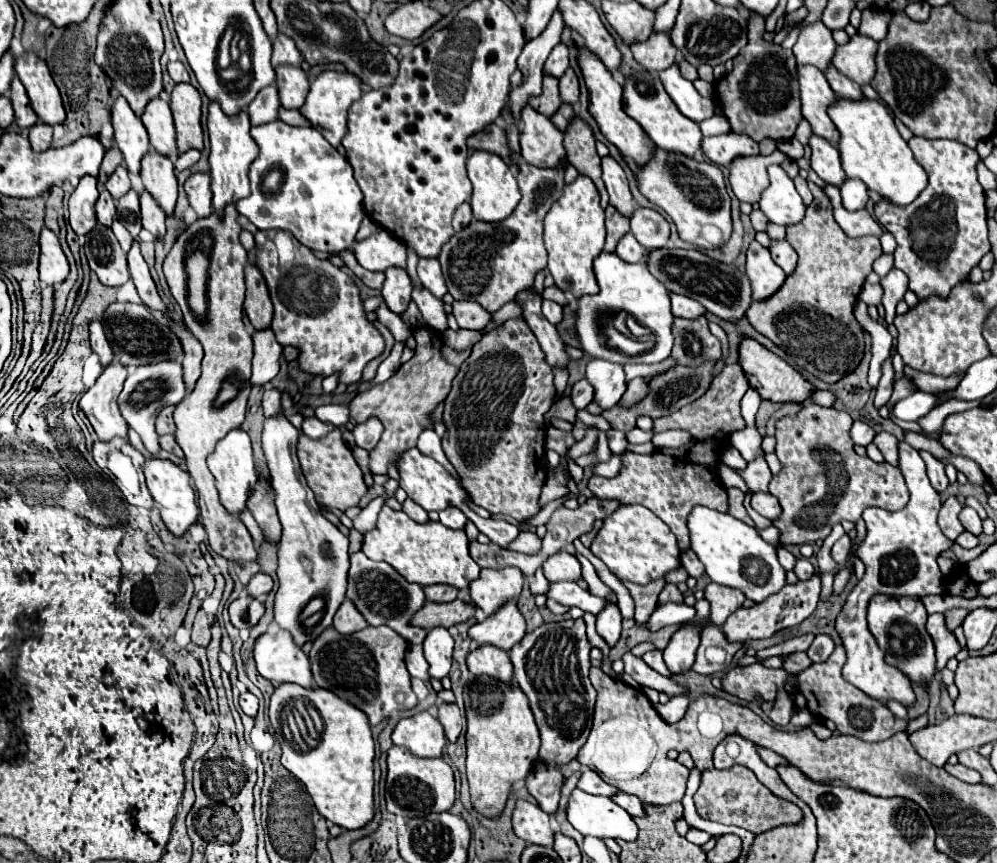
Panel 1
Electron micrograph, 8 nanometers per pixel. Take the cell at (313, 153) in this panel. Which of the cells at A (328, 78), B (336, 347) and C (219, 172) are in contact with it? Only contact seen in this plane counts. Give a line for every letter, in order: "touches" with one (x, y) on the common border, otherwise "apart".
A: touches (322, 135)
B: touches (304, 245)
C: touches (250, 164)

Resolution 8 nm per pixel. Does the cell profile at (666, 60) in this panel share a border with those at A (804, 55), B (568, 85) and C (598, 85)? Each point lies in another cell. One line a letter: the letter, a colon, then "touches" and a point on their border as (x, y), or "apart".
A: apart
B: apart
C: apart

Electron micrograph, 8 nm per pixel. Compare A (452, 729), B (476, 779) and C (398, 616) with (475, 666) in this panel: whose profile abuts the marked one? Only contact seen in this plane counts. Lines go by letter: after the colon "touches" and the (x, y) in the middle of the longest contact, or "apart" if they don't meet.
A: apart
B: touches (493, 677)
C: apart

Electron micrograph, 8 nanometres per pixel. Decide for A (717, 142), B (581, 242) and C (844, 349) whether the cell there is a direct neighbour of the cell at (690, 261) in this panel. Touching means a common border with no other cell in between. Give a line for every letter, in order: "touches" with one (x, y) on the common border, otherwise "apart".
A: apart
B: apart
C: touches (749, 307)

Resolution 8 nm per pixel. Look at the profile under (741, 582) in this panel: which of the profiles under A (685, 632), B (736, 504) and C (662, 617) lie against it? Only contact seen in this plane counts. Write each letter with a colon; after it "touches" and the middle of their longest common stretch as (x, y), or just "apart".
A: apart
B: touches (741, 520)
C: apart

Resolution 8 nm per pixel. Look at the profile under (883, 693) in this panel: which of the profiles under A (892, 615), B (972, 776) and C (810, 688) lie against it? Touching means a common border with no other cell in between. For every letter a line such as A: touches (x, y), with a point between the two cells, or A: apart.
A: touches (884, 654)
B: apart
C: touches (851, 682)

